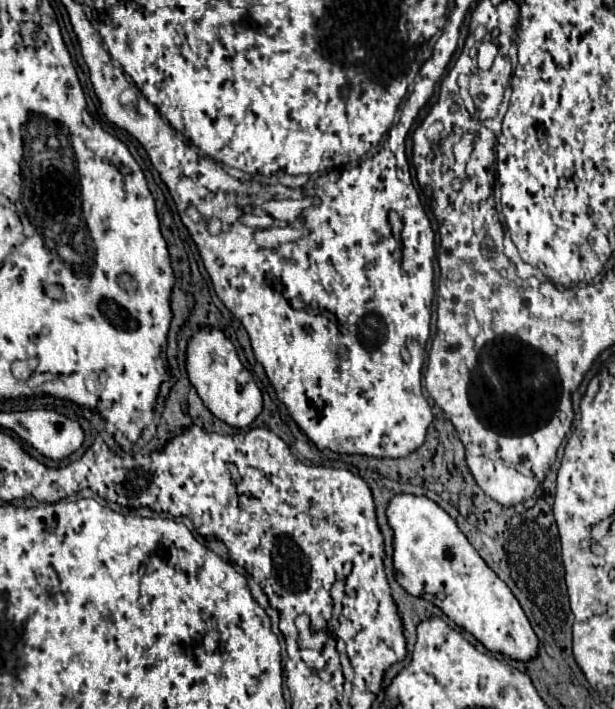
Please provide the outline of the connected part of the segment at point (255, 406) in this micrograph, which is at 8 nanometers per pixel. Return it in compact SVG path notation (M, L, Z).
M200 329L192 337L192 385L204 405L232 427L248 427L262 411L262 395L252 375L240 363L234 345L220 329Z

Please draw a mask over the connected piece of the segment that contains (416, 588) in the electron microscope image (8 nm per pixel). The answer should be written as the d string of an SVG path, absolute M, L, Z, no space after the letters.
M398 493L390 499L386 509L388 525L394 533L394 577L414 597L422 597L436 607L440 607L458 627L472 633L488 651L502 653L514 661L528 663L538 655L538 637L530 627L530 621L520 607L518 599L512 595L508 585L484 563L478 551L468 543L466 535L458 529L456 521L428 497Z

